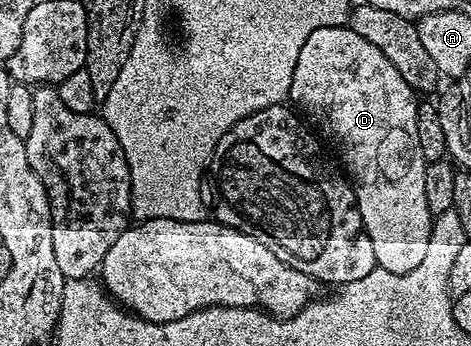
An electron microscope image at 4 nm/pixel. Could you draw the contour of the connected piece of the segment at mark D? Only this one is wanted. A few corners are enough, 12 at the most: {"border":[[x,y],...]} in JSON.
{"border":[[315,28],[289,98],[329,126],[378,267],[423,261],[403,76]]}

